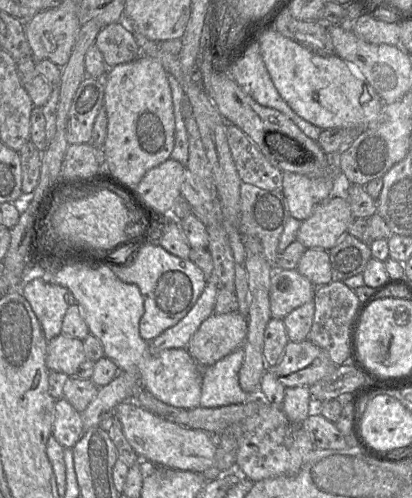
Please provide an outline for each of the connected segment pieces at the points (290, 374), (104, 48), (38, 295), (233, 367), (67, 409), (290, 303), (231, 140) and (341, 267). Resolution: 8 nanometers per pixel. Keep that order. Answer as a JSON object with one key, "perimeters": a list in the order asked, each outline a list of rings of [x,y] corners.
{"perimeters":[[[[309,340],[288,342],[284,353],[272,369],[274,377],[286,388],[309,387],[335,371],[338,366],[328,354]]],[[[123,19],[104,26],[97,34],[94,44],[108,67],[133,61],[141,55],[133,32]]],[[[30,277],[22,284],[20,290],[36,315],[47,342],[58,336],[66,310],[76,303],[71,291],[66,287],[45,282],[40,277]]],[[[239,348],[211,366],[202,368],[202,386],[199,406],[204,408],[215,408],[231,404],[245,403],[251,399],[259,399],[260,391],[247,393],[239,385],[238,373],[244,360],[244,350]]],[[[65,398],[56,400],[52,435],[58,443],[64,448],[72,449],[83,433],[81,413]]],[[[296,269],[274,270],[270,278],[271,317],[283,319],[294,309],[313,301],[316,288]]],[[[226,122],[225,135],[242,183],[268,191],[281,190],[283,172],[266,159],[241,129]]],[[[346,234],[329,250],[333,281],[343,281],[362,274],[371,258],[370,242],[363,242]]]]}

